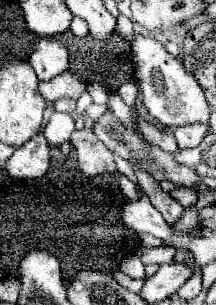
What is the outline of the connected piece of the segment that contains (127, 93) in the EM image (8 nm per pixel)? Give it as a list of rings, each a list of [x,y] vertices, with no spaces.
[[[128,81],[128,83],[124,83],[120,89],[118,89],[118,95],[122,97],[122,101],[126,103],[126,105],[134,105],[134,99],[136,99],[136,93],[138,93],[138,89],[136,89],[136,85],[132,83],[132,81]]]

